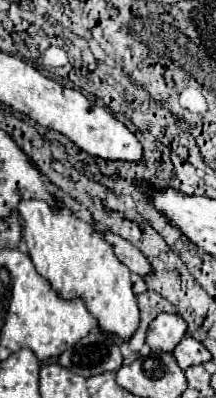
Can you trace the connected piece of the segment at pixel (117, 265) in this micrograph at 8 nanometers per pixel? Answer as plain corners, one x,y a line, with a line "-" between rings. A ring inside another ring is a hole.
58,199
60,211
54,213
44,201
20,201
18,213
24,225
24,241
36,271
50,281
62,299
82,299
86,309
98,319
102,331
120,339
130,339
140,323
136,295
132,293
130,271
120,263
112,247
92,223
84,223

